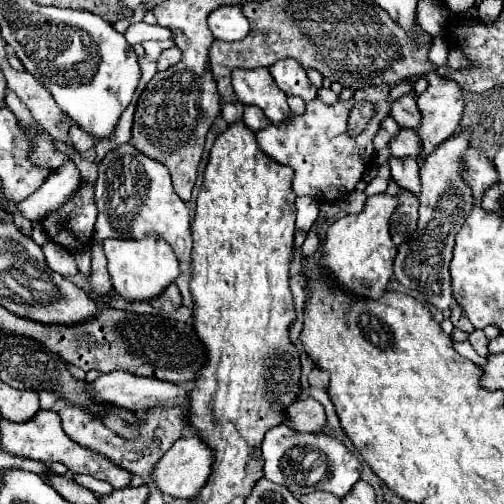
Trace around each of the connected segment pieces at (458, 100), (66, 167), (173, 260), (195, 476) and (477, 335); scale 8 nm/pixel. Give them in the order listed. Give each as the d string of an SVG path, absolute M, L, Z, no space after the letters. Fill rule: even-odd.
M429 72L426 75L429 81L429 89L425 93L421 93L417 97L417 107L421 113L421 123L419 123L419 139L421 139L421 153L417 159L425 159L429 153L433 153L443 141L447 141L455 129L459 127L459 121L463 117L463 95L461 95L461 87L455 85L455 81L447 81L443 77L439 77L435 72Z
M65 161L59 169L55 169L45 185L41 185L39 191L35 191L31 197L27 197L23 203L19 203L19 211L23 217L31 221L41 221L49 211L59 209L69 197L77 191L81 183L79 169L75 167L73 161Z
M145 235L143 239L105 239L103 247L109 259L113 289L127 301L149 301L179 275L177 257L171 245L167 245L159 235Z
M185 435L175 445L155 463L153 477L163 495L175 497L175 499L193 499L195 493L205 485L207 475L211 475L211 465L213 465L213 455L211 449L197 437L197 435Z
M473 331L471 335L469 335L469 343L473 345L473 349L481 355L481 357L487 357L487 337L485 337L485 333L483 331Z

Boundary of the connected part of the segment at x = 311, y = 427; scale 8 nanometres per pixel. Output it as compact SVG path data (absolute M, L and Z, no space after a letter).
M311 397L297 399L289 409L287 409L287 425L305 431L305 433L317 433L325 429L325 411L323 405L317 403Z

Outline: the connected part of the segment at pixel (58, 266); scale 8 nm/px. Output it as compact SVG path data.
M47 241L47 243L43 245L43 251L45 251L47 263L49 263L49 267L51 267L53 271L61 273L63 277L73 277L73 275L79 273L73 255L71 255L67 249L63 249L61 245L55 245L53 241Z

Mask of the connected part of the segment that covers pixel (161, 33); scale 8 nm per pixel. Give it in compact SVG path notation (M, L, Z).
M143 21L129 25L129 29L125 31L125 37L127 37L129 45L137 45L137 43L141 43L145 39L159 39L159 41L171 39L171 35L169 35L169 31L165 27L161 27L161 25L147 25Z

